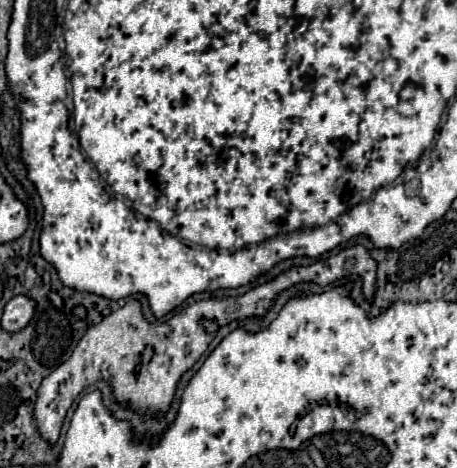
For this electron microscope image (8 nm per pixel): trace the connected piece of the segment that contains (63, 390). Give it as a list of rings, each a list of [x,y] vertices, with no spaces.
[[[350,246],[340,250],[338,254],[318,260],[310,266],[294,266],[282,274],[278,274],[274,280],[264,282],[252,290],[248,290],[242,296],[236,298],[208,298],[194,302],[186,306],[182,312],[172,316],[166,322],[150,324],[142,314],[142,304],[138,300],[128,300],[122,308],[106,316],[100,324],[86,330],[78,346],[74,348],[72,356],[60,364],[50,376],[46,376],[38,388],[38,400],[34,408],[34,416],[38,422],[38,428],[42,436],[48,442],[56,442],[60,436],[60,428],[64,422],[64,416],[68,408],[72,406],[74,398],[92,382],[98,378],[106,378],[112,384],[114,396],[118,402],[128,400],[136,410],[144,410],[150,416],[156,412],[166,412],[172,398],[176,382],[180,380],[180,374],[184,374],[192,364],[204,354],[208,348],[208,342],[214,338],[216,330],[224,324],[230,324],[232,320],[242,320],[254,314],[266,314],[272,306],[274,296],[296,284],[296,282],[316,282],[316,284],[330,284],[334,280],[340,280],[344,276],[358,274],[364,280],[364,294],[370,300],[374,294],[374,278],[376,278],[376,262],[370,256],[370,252],[362,246]]]

